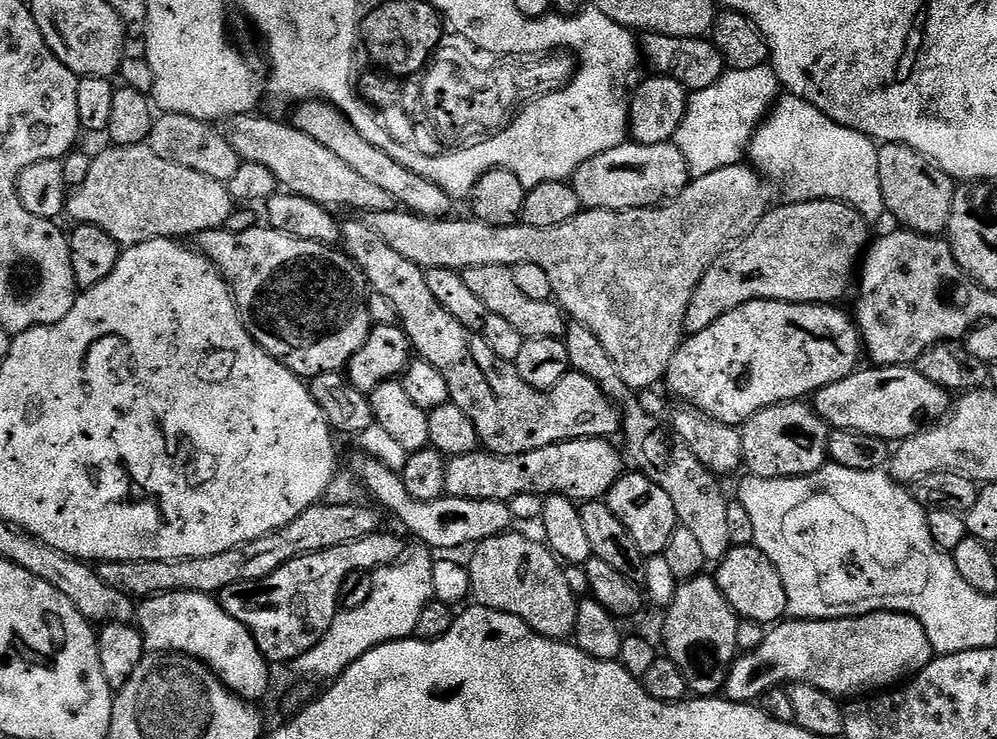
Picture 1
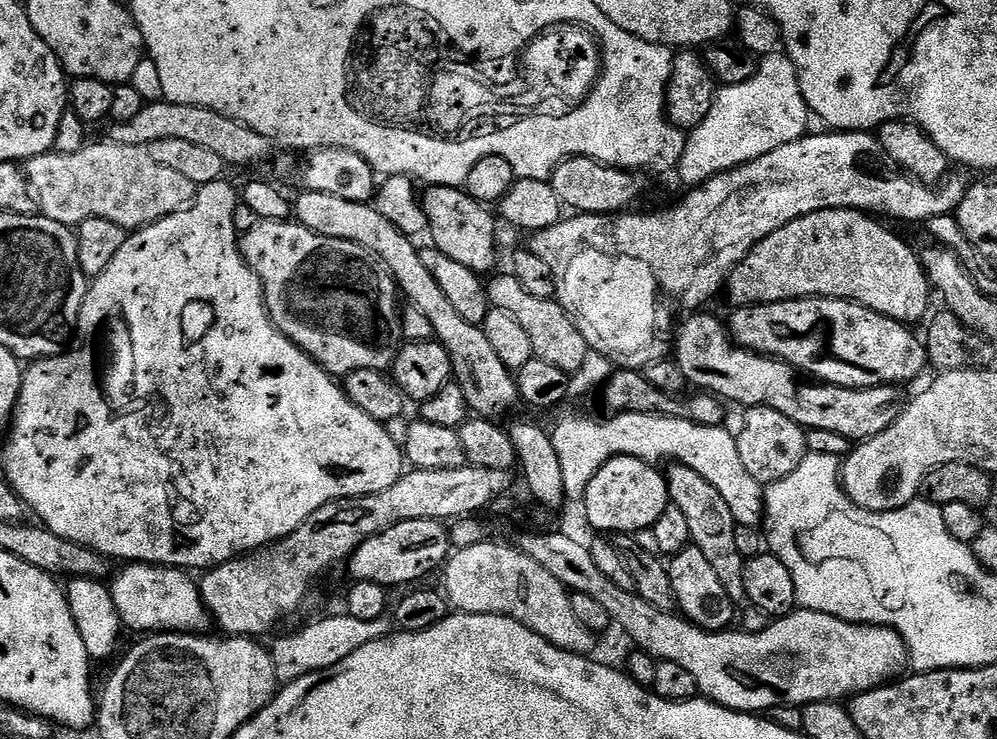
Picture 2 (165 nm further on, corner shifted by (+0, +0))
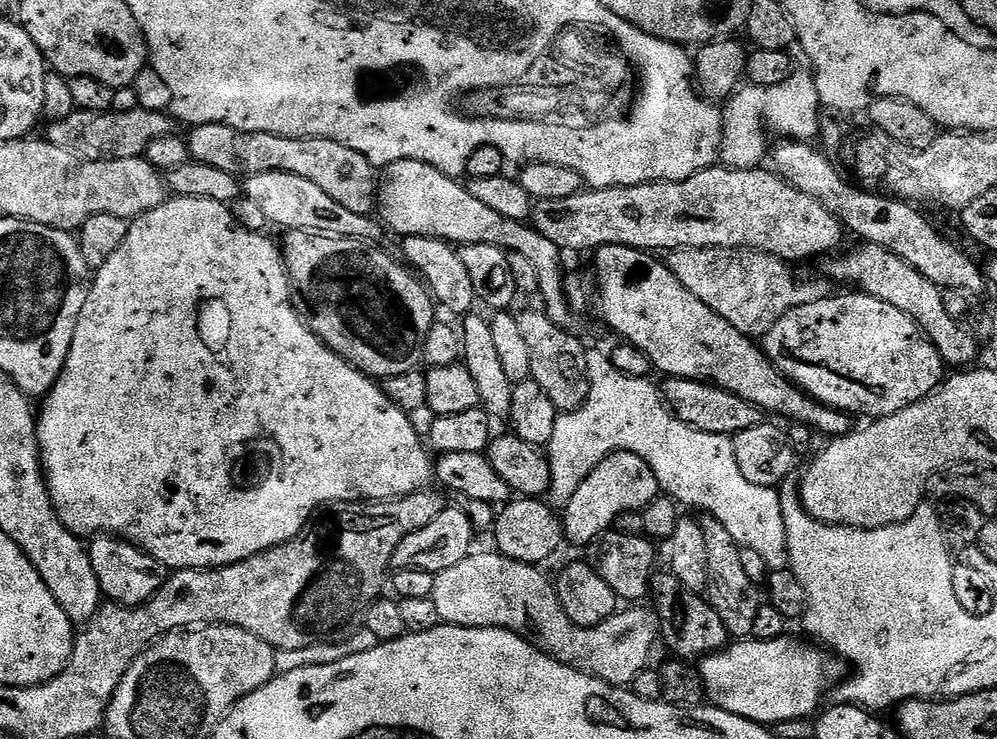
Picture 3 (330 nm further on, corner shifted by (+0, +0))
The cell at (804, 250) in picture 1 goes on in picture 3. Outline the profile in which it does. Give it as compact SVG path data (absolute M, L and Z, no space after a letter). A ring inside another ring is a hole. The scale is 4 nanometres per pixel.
M860 242L857 245L857 248L850 249L845 256L833 255L827 261L829 262L827 275L833 281L836 279L840 284L848 284L844 286L851 286L853 289L865 292L867 296L873 296L882 302L890 302L890 306L902 310L902 314L910 314L910 318L918 322L918 326L940 352L940 357L944 359L949 369L964 370L975 365L972 363L975 362L981 345L974 333L968 331L954 318L950 318L942 289L934 282L930 282L930 278L918 274L914 266L910 266L890 250L880 248L877 244Z

